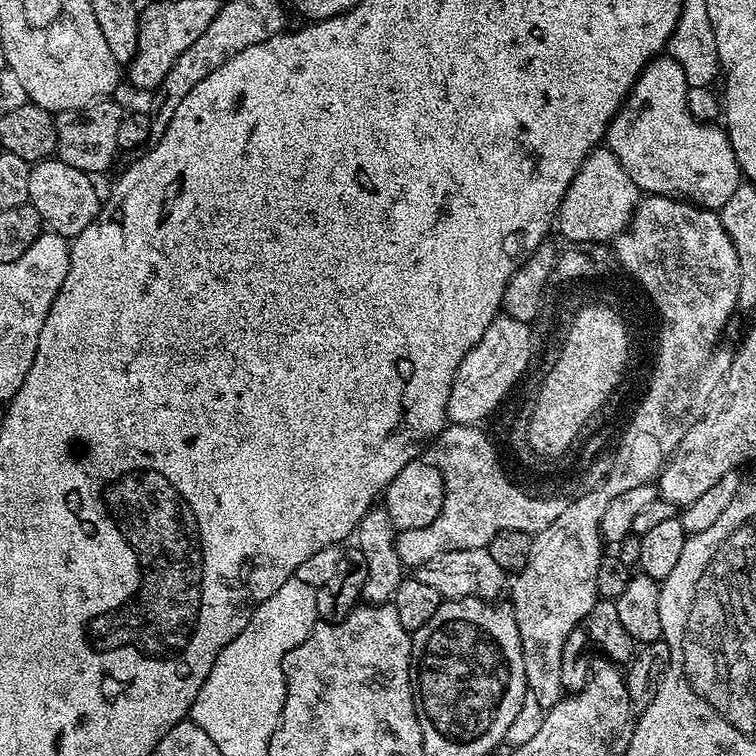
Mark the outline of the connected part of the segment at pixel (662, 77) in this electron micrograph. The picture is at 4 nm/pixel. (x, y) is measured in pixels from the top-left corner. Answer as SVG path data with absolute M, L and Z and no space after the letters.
M661 54L650 60L616 111L616 117L609 122L606 146L615 154L618 162L622 162L622 170L630 174L641 193L674 196L699 204L702 208L719 210L726 202L730 202L734 190L738 190L742 173L734 158L727 131L715 123L701 124L690 114L688 90L686 74L682 74L682 66L678 66L671 54Z

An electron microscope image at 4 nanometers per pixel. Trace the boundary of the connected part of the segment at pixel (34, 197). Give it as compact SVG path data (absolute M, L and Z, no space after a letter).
M59 158L37 160L31 165L29 196L27 203L32 204L43 223L51 231L65 238L74 238L94 222L100 212L102 196L96 193L92 185L93 177L74 166L66 166Z

